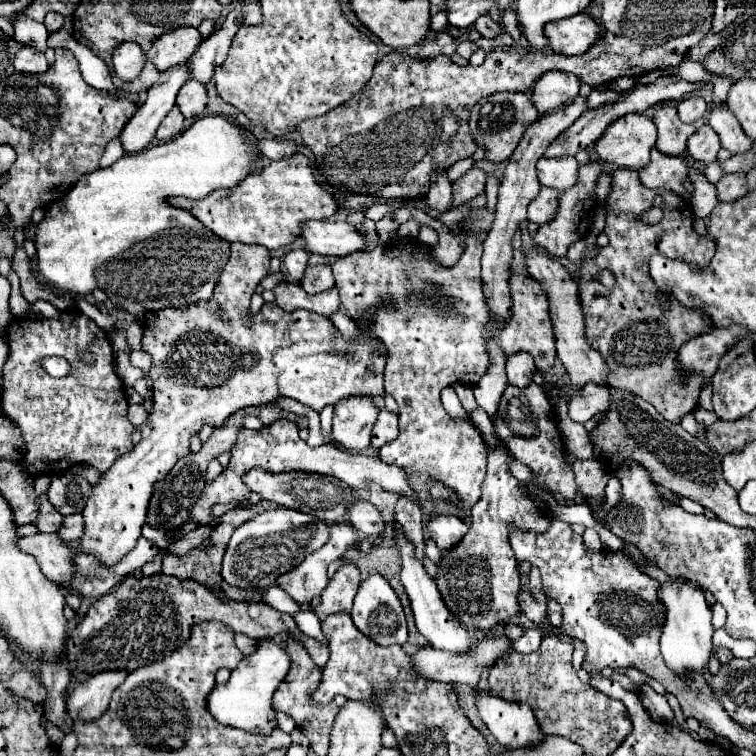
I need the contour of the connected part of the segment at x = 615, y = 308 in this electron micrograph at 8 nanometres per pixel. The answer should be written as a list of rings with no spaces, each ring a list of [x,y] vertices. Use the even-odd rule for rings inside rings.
[[[634,169],[612,171],[612,189],[606,199],[604,233],[608,235],[610,243],[598,249],[594,257],[584,259],[574,273],[586,315],[588,343],[594,345],[608,363],[608,385],[612,389],[638,395],[652,403],[670,423],[680,423],[680,419],[698,405],[704,379],[694,373],[680,375],[678,349],[688,339],[712,331],[714,325],[704,311],[686,309],[678,301],[666,297],[664,291],[652,281],[648,261],[654,253],[660,253],[668,259],[678,259],[702,269],[714,257],[716,243],[710,237],[694,231],[694,213],[688,199],[682,199],[672,191],[650,191],[642,187]],[[656,193],[662,195],[664,217],[656,225],[644,225],[638,221],[638,215],[652,207]],[[600,271],[610,271],[614,275],[614,287],[608,289],[598,281]]]

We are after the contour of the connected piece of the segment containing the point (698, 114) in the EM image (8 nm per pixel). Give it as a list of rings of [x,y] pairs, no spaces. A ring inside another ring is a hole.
[[[686,97],[680,101],[678,105],[678,115],[682,119],[682,123],[694,123],[698,119],[702,119],[708,111],[708,103],[702,99],[702,97]]]

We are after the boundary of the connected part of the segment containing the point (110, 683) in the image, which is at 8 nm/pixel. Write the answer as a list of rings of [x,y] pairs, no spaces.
[[[114,669],[114,671],[102,671],[90,679],[86,679],[86,683],[76,685],[70,691],[68,697],[68,715],[70,717],[82,717],[86,721],[100,717],[110,703],[112,691],[126,679],[128,671],[126,669]]]

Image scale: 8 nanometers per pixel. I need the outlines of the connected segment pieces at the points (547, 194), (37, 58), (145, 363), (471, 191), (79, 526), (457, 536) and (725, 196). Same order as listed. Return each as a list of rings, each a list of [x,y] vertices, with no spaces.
[[[542,187],[540,195],[528,205],[528,221],[538,225],[550,223],[558,211],[558,195],[560,195],[558,189]]]
[[[22,47],[16,53],[14,67],[20,73],[44,73],[48,69],[48,61],[46,61],[44,53],[34,51],[34,47]]]
[[[132,351],[130,353],[130,363],[146,373],[150,369],[150,355],[146,355],[146,351]]]
[[[472,167],[452,185],[452,205],[468,203],[476,195],[484,193],[484,187],[486,187],[486,173],[478,167]]]
[[[76,513],[76,515],[64,517],[64,525],[58,535],[66,541],[78,541],[82,537],[82,531],[84,531],[84,519],[82,519],[82,513]]]
[[[440,515],[440,517],[434,517],[428,521],[430,537],[436,541],[436,545],[442,551],[456,547],[462,541],[462,537],[466,535],[466,529],[468,529],[468,523],[464,523],[462,519],[448,517],[448,515]]]
[[[742,171],[724,175],[724,177],[716,183],[716,195],[718,195],[720,201],[734,201],[734,199],[744,197],[746,193],[748,193],[746,175],[744,175]]]

